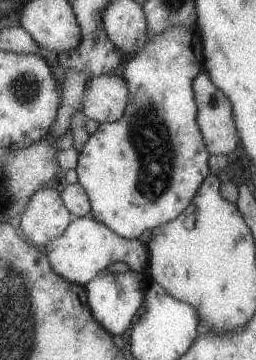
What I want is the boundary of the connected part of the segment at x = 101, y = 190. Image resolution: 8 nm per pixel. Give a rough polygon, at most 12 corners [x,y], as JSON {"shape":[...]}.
{"shape":[[197,27],[123,67],[122,116],[78,151],[89,215],[144,238],[212,172]]}

